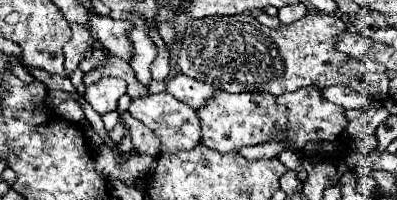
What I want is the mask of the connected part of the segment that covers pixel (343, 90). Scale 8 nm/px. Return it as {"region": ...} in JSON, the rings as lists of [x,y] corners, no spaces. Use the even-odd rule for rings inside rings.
{"region":[[[337,84],[337,86],[329,86],[329,88],[323,88],[321,90],[321,96],[327,98],[329,102],[341,106],[341,108],[363,108],[367,102],[373,102],[371,98],[343,86],[343,84]]]}

